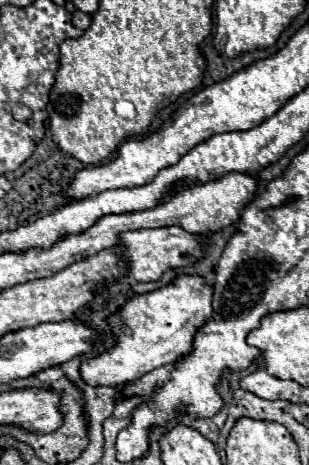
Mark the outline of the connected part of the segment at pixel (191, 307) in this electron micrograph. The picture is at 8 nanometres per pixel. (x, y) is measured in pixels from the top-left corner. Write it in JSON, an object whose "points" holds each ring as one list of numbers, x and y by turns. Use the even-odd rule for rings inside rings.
{"points":[[178,276,172,284,148,292,138,294,126,302,122,310,112,314,110,326,116,334,116,344,108,352,84,360,80,366,80,374,90,386,120,386,126,382,134,382,142,378,146,372,172,364,178,358,186,356,192,350,192,340,196,330,212,318,212,286,206,284,200,276],[118,326,130,328,128,332,118,332]]}

